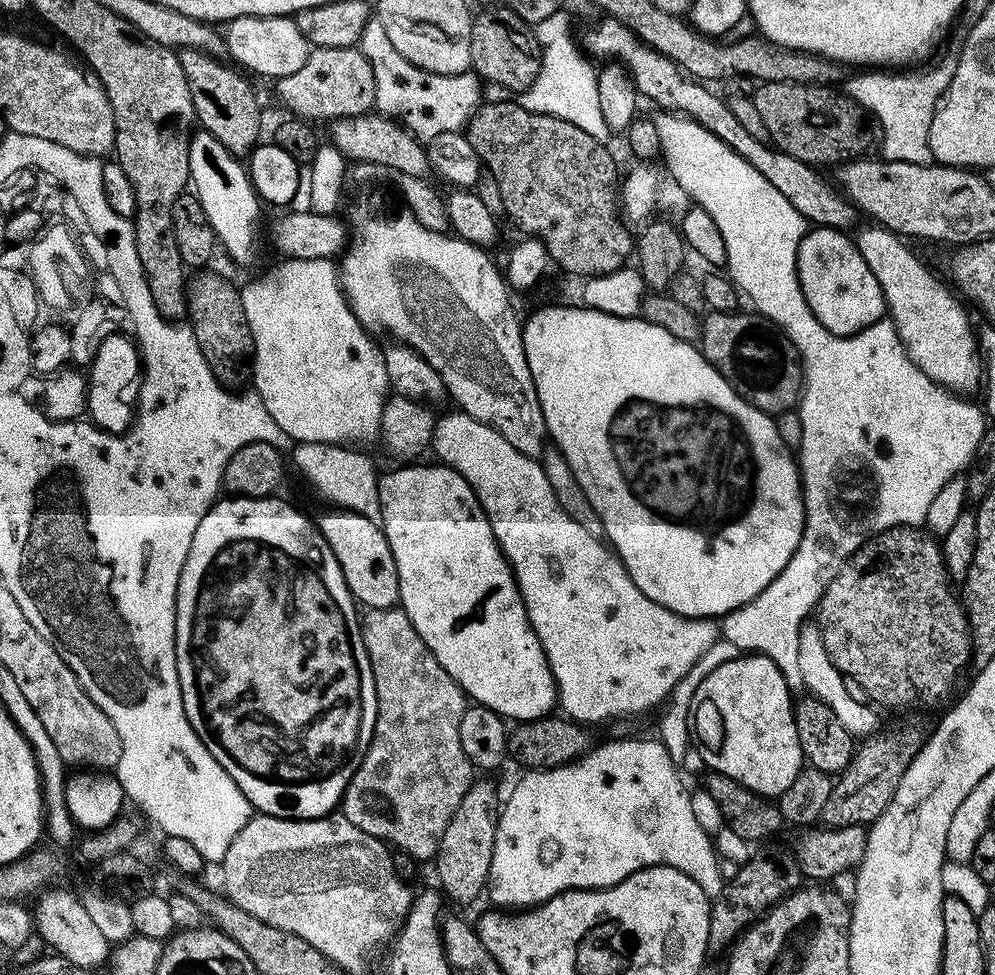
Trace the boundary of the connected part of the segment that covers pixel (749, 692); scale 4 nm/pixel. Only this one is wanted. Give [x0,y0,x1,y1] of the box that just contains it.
[690,654,806,798]

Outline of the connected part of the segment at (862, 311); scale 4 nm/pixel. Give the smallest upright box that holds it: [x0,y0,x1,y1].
[796,226,886,336]

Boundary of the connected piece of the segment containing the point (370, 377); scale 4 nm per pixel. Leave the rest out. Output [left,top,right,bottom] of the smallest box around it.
[240,258,390,446]

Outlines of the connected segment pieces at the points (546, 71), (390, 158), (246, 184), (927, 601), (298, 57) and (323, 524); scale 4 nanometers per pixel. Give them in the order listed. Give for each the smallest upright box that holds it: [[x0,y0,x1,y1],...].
[[518,11,610,141],[330,114,430,177],[188,130,262,264],[818,526,974,709],[222,16,310,78],[318,510,400,609]]

